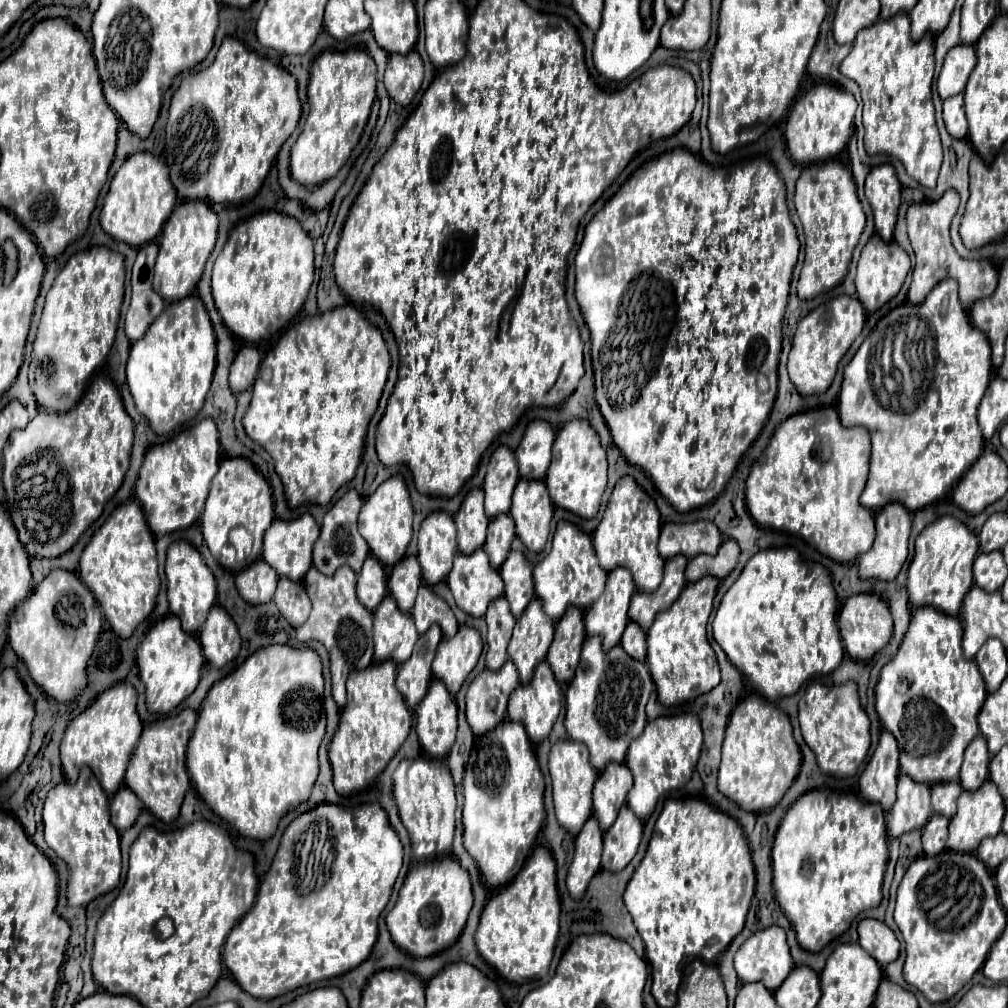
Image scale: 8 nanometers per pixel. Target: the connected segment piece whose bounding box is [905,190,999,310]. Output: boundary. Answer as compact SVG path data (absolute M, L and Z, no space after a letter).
M947 190L939 200L911 204L907 210L907 216L905 216L907 234L909 234L909 240L915 250L915 258L917 258L911 286L909 286L909 294L907 294L911 304L921 304L925 300L925 296L935 288L935 284L947 276L957 278L959 298L967 310L973 306L973 302L977 298L987 298L997 288L999 274L989 260L961 258L953 248L949 228L951 228L953 216L957 214L957 208L959 208L959 194L955 190Z

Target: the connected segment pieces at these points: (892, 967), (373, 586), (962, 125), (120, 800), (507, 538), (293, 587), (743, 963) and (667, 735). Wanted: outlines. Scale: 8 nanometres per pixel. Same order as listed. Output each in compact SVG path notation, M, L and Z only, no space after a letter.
M901 952L901 956L899 956L895 962L891 962L889 966L885 966L885 976L887 976L889 980L897 982L897 984L903 986L903 988L909 988L909 984L903 980L903 962L905 962L905 956L903 956L903 952Z
M369 556L357 574L357 598L363 606L367 606L367 610L373 612L385 596L385 590L385 570L377 558Z
M955 94L943 100L943 120L953 138L967 138L967 118L963 94Z
M119 788L111 798L111 822L117 830L129 828L141 812L141 800L127 788Z
M499 514L489 522L487 540L483 544L491 566L501 568L501 562L505 560L505 554L511 550L511 540L515 538L515 522L509 514Z
M279 578L273 602L277 604L281 616L291 626L301 626L307 620L309 612L311 612L311 602L309 602L309 598L305 594L303 584L293 582L289 578Z
M769 926L761 932L751 934L735 954L735 970L741 982L763 982L771 992L783 984L791 968L793 968L793 960L789 954L785 930L781 926Z
M681 714L671 718L663 716L647 722L643 736L633 740L625 758L625 764L635 780L633 788L627 794L627 806L633 810L633 814L637 814L637 818L641 820L649 818L663 792L681 788L689 782L697 766L701 746L703 746L701 722L695 714Z

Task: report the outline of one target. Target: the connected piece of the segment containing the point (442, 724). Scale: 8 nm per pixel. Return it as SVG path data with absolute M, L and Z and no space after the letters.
M433 680L417 708L417 736L423 750L437 760L447 758L457 732L457 704L445 682Z

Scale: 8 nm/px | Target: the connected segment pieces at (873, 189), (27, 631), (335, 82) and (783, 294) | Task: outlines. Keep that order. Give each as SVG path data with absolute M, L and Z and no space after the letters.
M891 164L875 166L869 172L865 182L865 196L873 208L877 234L883 240L891 240L901 202L901 184Z
M53 570L9 616L9 644L47 696L65 702L85 686L85 666L99 638L103 612L75 572Z
M325 50L315 58L307 92L309 116L303 132L291 148L291 176L299 184L307 188L319 186L323 180L333 178L345 164L367 124L371 104L375 100L375 74L373 58L369 58L365 50Z
M675 148L645 162L617 190L617 194L599 210L585 228L585 238L575 256L575 298L581 306L591 332L591 356L595 368L595 400L611 430L615 446L635 466L643 468L659 492L679 510L687 512L713 502L733 476L737 462L761 432L775 396L777 364L783 342L783 316L789 298L789 282L799 254L799 240L785 204L785 184L773 162L759 158L751 162L751 174L737 172L737 188L729 188L729 172L703 162L687 148Z

